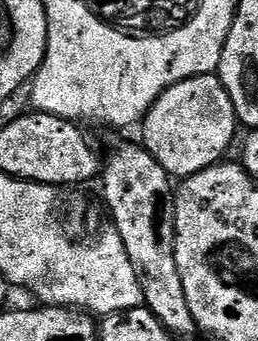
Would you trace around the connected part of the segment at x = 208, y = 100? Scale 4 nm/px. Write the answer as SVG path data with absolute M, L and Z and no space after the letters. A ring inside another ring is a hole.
M216 73L200 74L167 88L145 113L144 126L144 149L177 180L218 165L225 158L228 146L239 129L231 96Z

